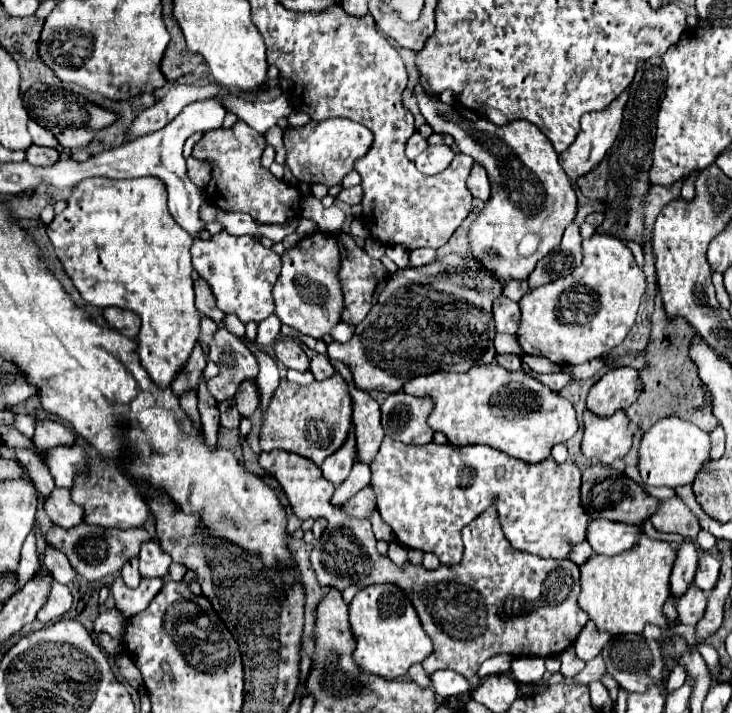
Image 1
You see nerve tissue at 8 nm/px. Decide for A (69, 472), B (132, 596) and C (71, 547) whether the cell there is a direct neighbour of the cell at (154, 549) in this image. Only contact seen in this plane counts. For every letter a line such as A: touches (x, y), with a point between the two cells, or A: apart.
A: apart
B: touches (152, 577)
C: touches (141, 544)

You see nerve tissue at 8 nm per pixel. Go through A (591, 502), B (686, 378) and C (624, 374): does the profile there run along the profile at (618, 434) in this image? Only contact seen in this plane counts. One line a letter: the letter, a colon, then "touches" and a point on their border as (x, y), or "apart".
A: touches (603, 464)
B: touches (628, 418)
C: touches (606, 415)

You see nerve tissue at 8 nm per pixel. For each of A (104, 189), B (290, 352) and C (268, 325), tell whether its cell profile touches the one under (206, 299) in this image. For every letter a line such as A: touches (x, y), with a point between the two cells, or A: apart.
A: touches (194, 299)
B: apart
C: apart

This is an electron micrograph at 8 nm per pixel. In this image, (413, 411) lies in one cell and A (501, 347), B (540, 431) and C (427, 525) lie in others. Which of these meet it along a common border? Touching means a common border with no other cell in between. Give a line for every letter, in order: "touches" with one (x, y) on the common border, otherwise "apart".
A: apart
B: touches (428, 398)
C: touches (407, 443)

